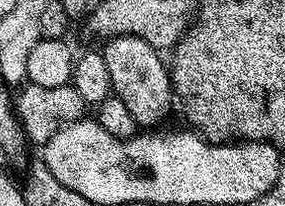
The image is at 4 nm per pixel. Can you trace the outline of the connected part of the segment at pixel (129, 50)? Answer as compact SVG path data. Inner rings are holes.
M133 34L104 40L101 52L109 70L112 94L121 99L139 127L159 127L171 113L173 90L171 70L165 64L165 57L145 39Z

